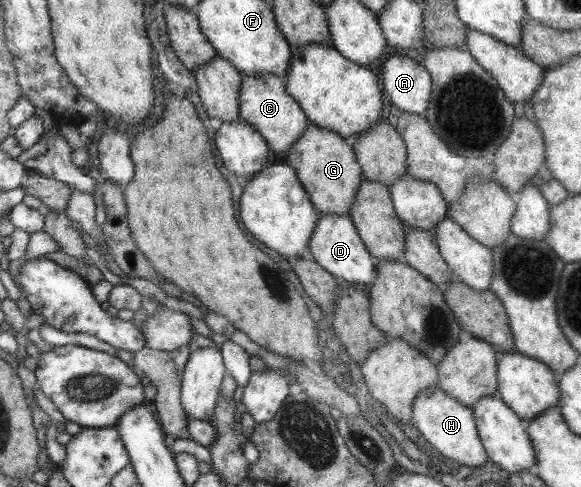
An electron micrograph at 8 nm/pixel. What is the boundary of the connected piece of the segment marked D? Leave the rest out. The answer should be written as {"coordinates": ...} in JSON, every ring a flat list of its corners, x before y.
{"coordinates":[[320,213,315,224,314,235,311,235,308,257,317,262,331,275,343,279,352,285,366,289,378,279,378,269,371,262,371,254,365,243,358,236,357,227,351,222,349,215,323,215]]}

